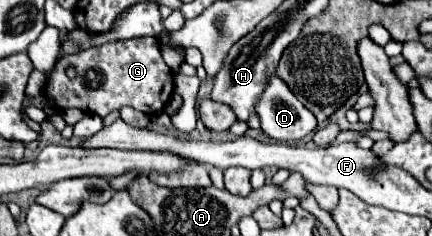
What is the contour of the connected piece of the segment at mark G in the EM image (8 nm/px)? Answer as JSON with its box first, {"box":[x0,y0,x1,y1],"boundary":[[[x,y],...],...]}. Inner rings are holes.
{"box":[45,37,173,117],"boundary":[[[157,37],[121,39],[121,41],[111,41],[111,43],[91,47],[77,55],[63,57],[57,63],[57,69],[53,71],[51,79],[47,81],[45,95],[55,99],[55,107],[59,111],[77,107],[83,113],[107,117],[111,111],[117,111],[123,105],[131,105],[133,109],[139,109],[151,115],[159,107],[159,95],[161,95],[161,109],[171,99],[173,75],[161,57]],[[69,65],[75,67],[75,73],[77,73],[75,79],[69,79],[65,73]]]}

